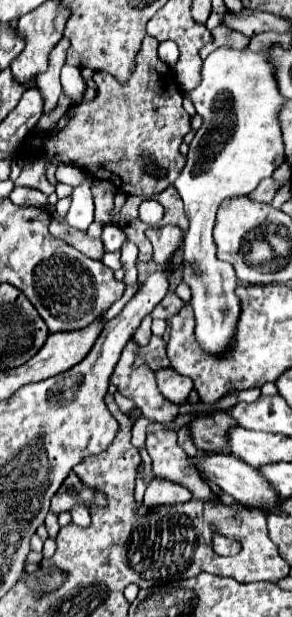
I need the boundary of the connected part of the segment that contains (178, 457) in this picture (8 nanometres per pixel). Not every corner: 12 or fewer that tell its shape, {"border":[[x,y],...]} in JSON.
{"border":[[162,423],[146,429],[146,451],[160,479],[182,483],[194,499],[212,489],[188,463],[176,431]]}

